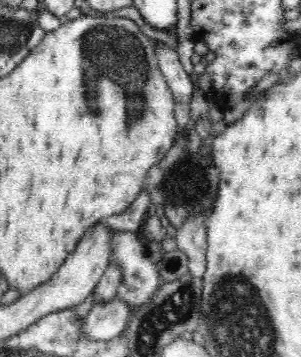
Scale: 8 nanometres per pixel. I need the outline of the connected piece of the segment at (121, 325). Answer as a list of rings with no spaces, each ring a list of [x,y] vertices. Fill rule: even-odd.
[[[118,296],[106,303],[94,304],[83,319],[82,338],[109,341],[126,331],[132,313],[128,303]]]

